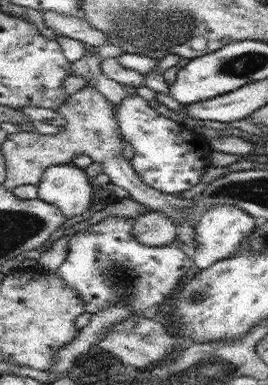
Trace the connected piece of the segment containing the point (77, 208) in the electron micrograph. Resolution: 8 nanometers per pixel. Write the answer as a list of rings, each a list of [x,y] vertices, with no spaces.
[[[54,164],[42,174],[38,184],[38,200],[56,206],[68,220],[86,212],[92,204],[90,178],[74,164]]]

